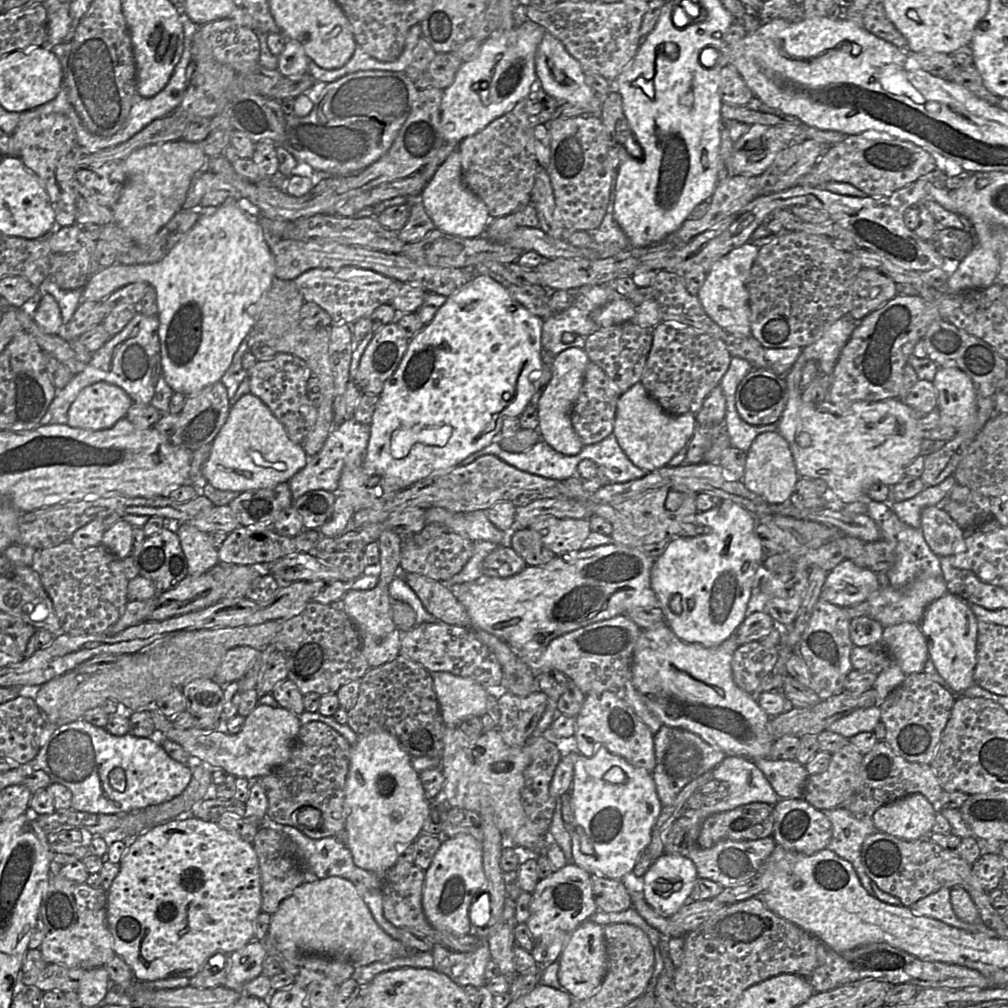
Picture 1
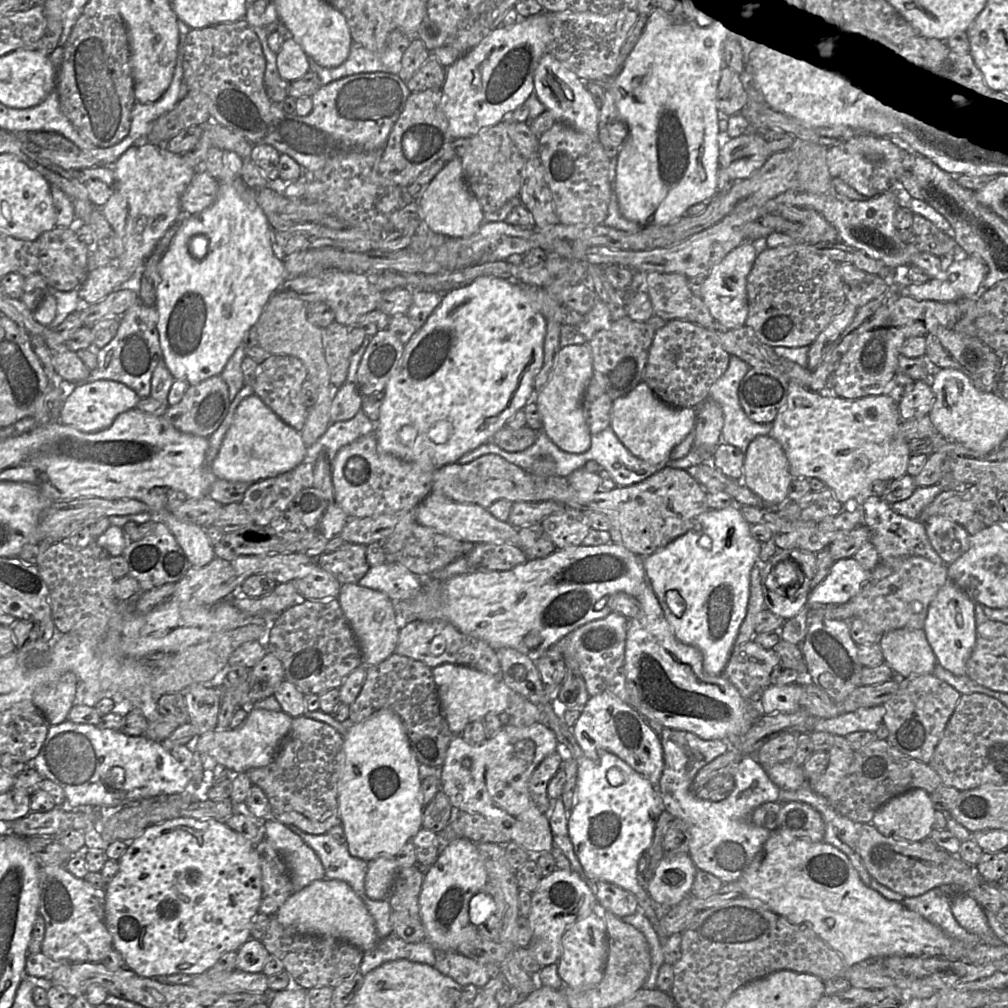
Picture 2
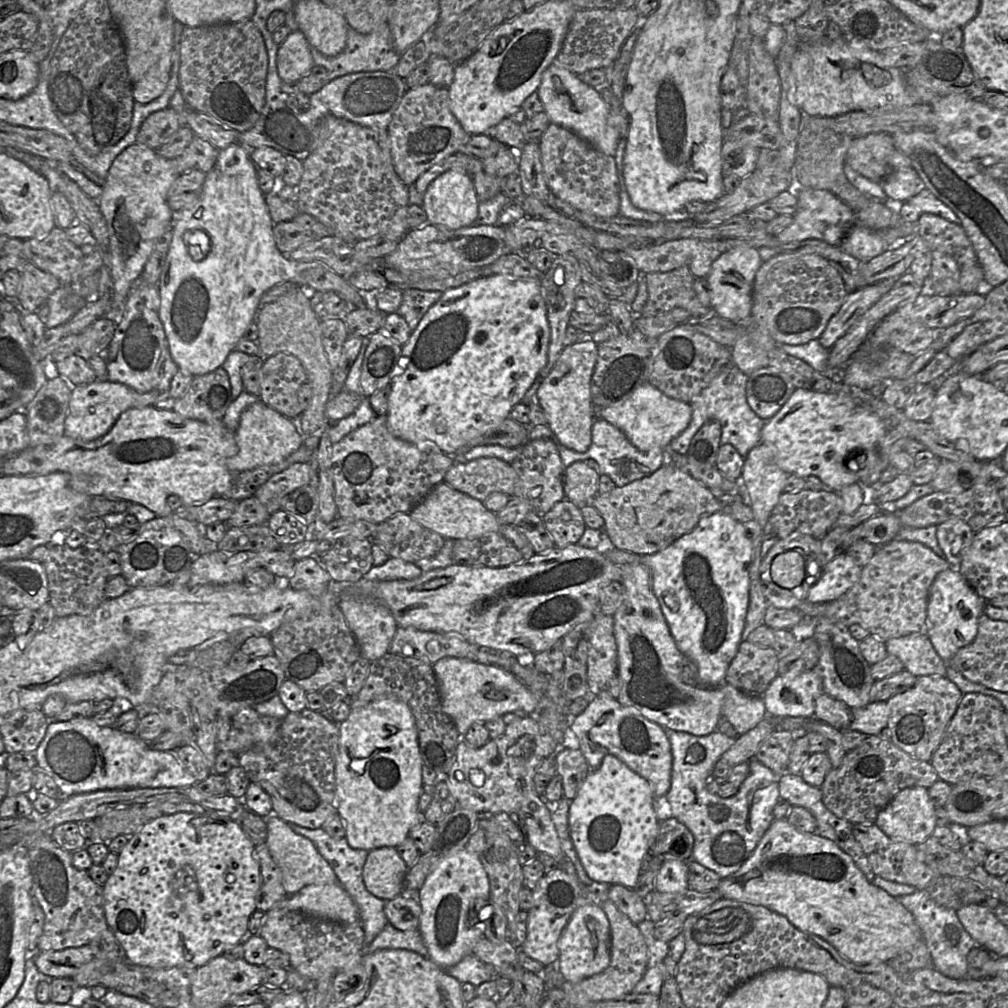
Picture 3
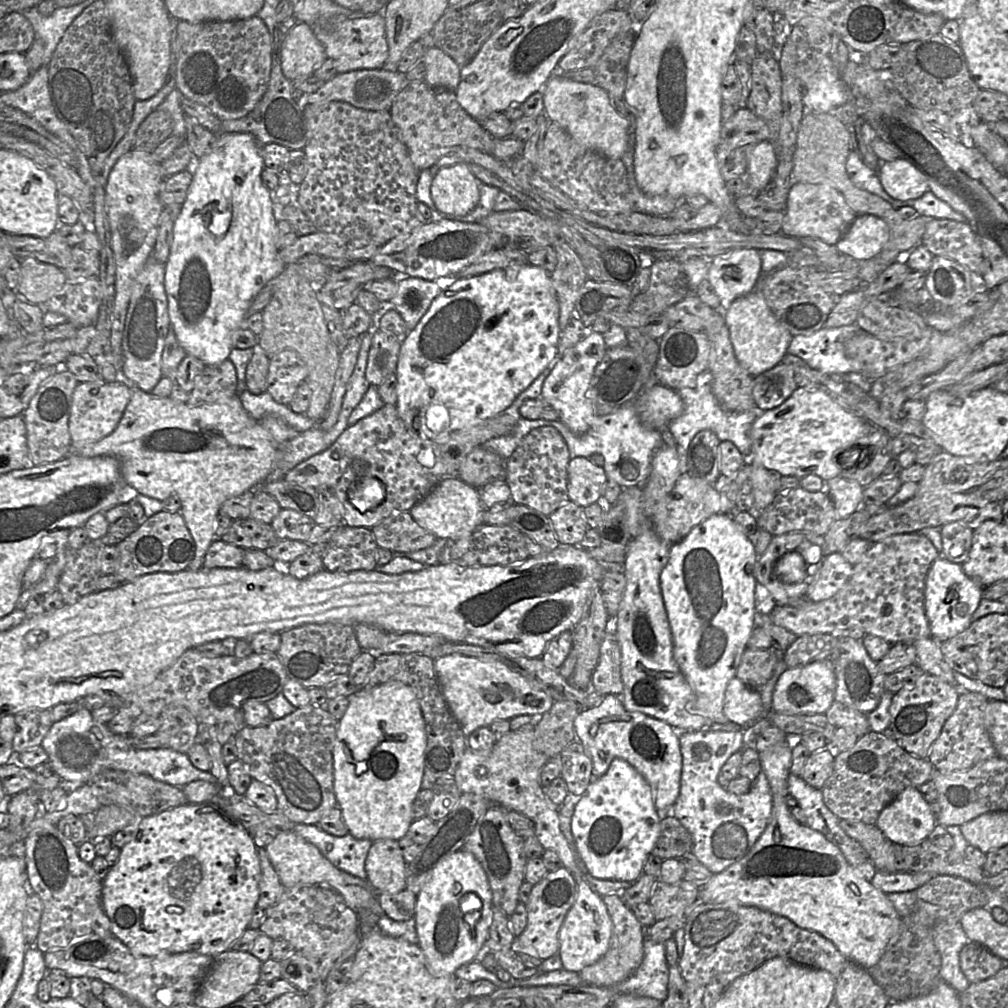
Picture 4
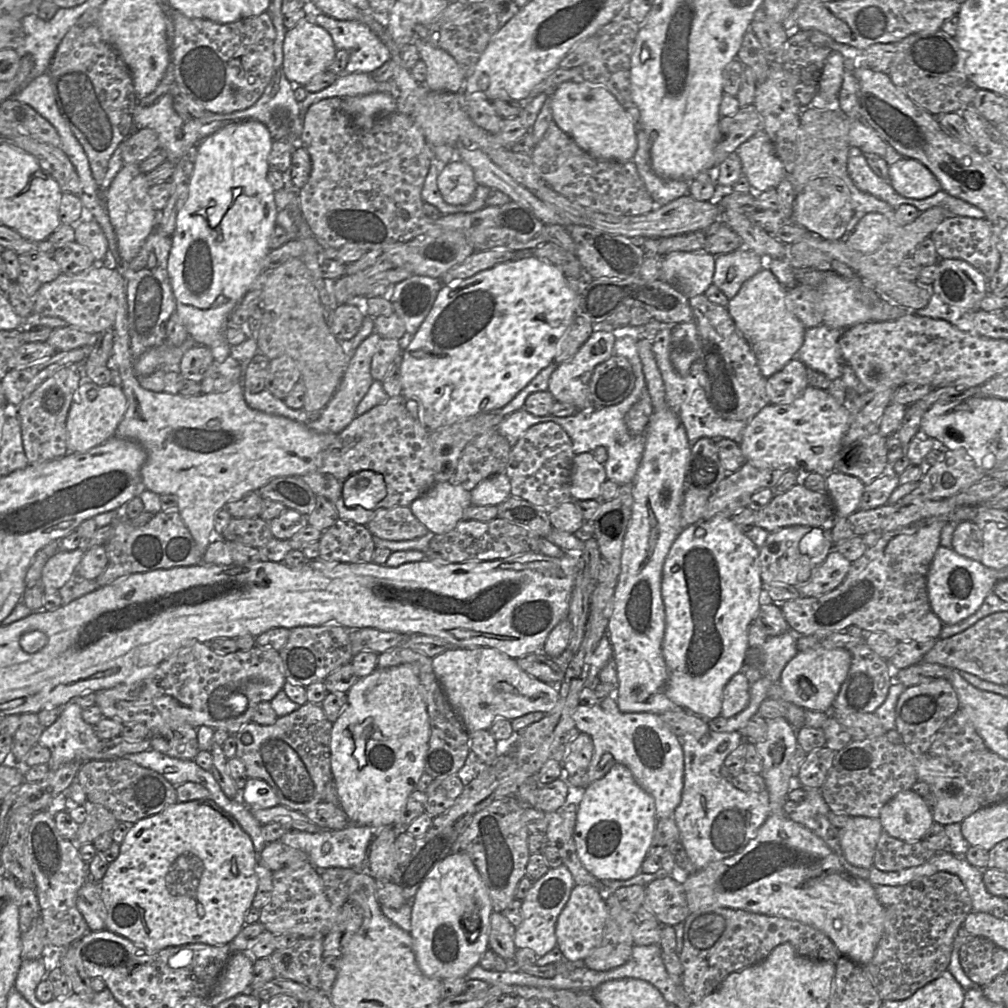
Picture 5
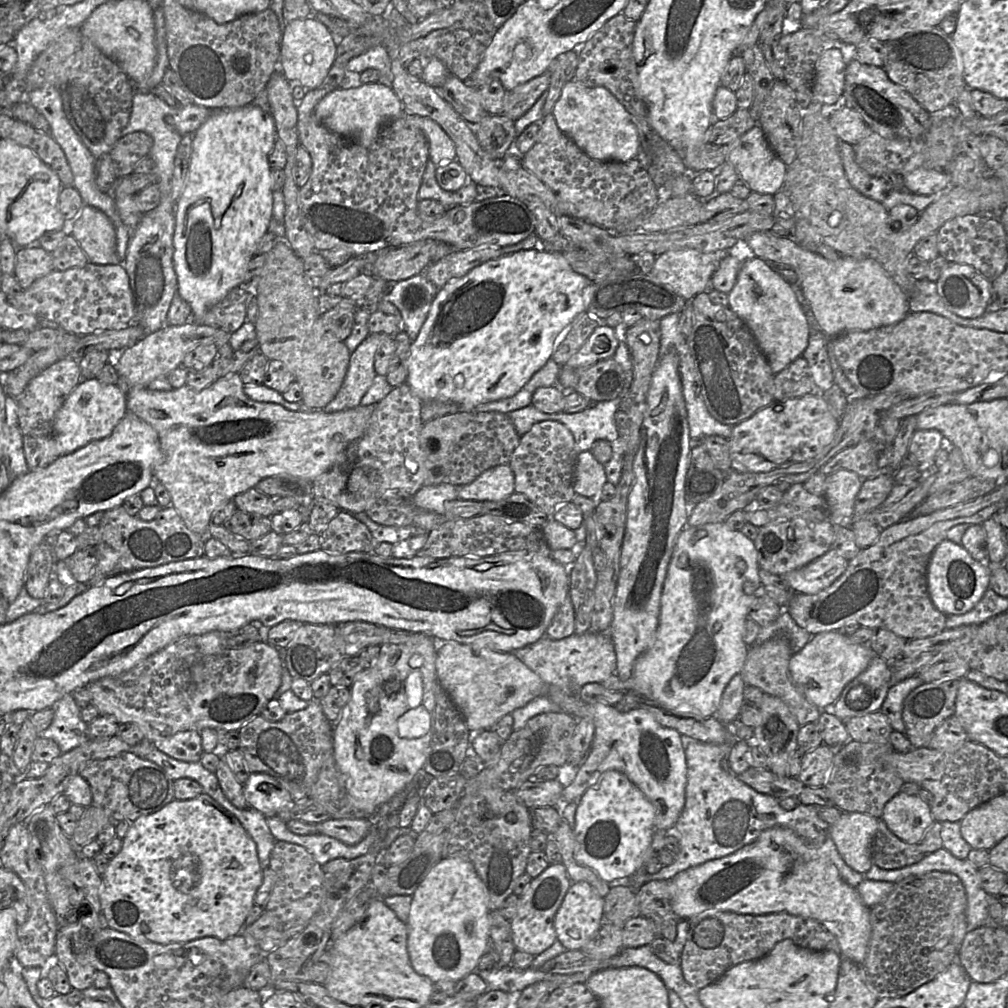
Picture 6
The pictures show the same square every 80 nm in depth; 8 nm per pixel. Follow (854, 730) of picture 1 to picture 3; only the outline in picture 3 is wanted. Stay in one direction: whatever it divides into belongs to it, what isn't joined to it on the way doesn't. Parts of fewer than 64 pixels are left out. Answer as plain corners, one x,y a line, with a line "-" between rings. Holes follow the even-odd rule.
887,701
870,702
864,707
852,710
849,730
862,732
866,735
879,735
887,727
890,715

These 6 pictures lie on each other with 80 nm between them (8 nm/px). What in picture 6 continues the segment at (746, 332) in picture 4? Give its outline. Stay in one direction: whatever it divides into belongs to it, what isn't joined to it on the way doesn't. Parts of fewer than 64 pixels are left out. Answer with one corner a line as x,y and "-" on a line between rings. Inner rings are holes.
745,255
736,283
728,296
728,307
747,325
774,374
802,356
811,333
807,315
790,284
771,268
770,263

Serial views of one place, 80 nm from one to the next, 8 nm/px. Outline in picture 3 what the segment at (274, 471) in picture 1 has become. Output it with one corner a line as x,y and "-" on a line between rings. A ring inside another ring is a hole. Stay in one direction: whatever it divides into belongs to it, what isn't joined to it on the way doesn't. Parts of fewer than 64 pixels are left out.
261,400
243,411
239,426
234,433
238,453
226,461
226,466
232,473
240,473
260,466
278,463
298,450
304,441
304,435
297,426
297,420
283,416

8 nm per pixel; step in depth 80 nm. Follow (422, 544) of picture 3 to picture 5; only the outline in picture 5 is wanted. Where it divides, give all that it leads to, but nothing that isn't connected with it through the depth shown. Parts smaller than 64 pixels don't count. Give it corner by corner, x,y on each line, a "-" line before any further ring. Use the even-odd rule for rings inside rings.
410,506
381,509
367,527
373,537
390,541
414,540
429,532
414,516

